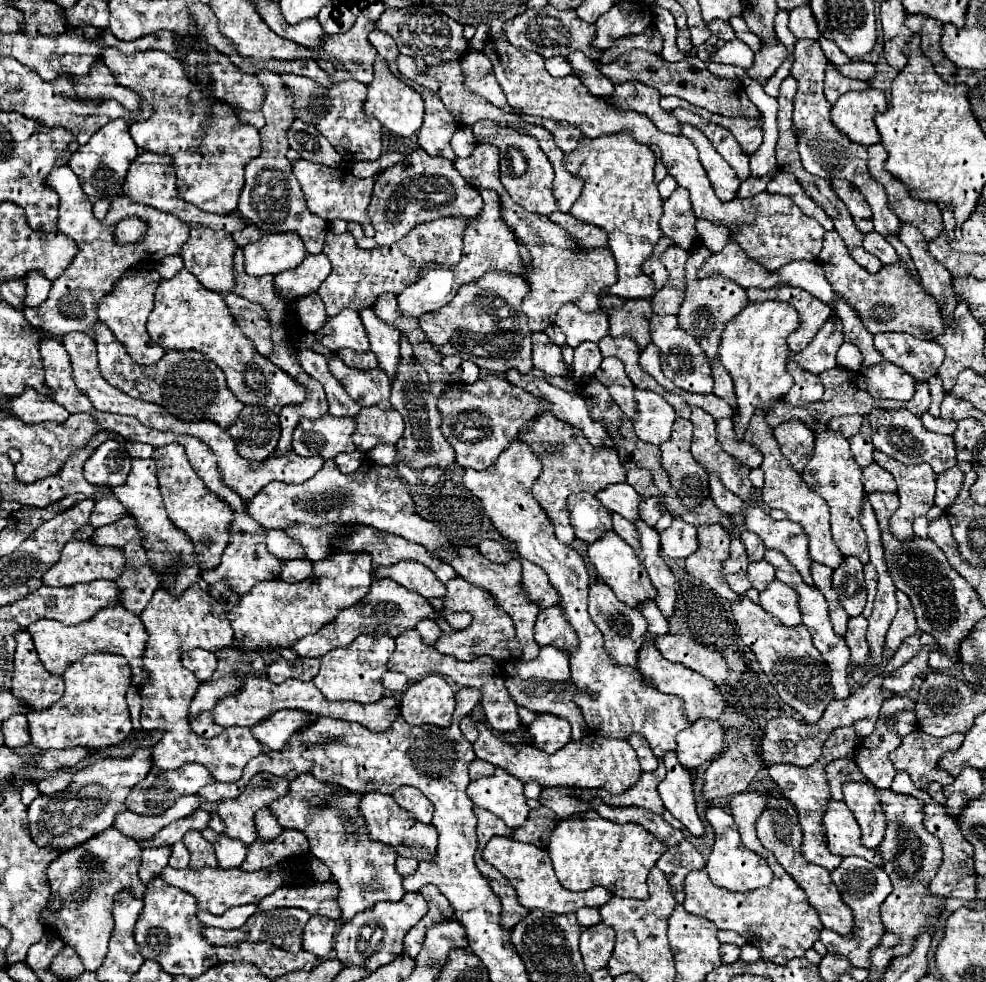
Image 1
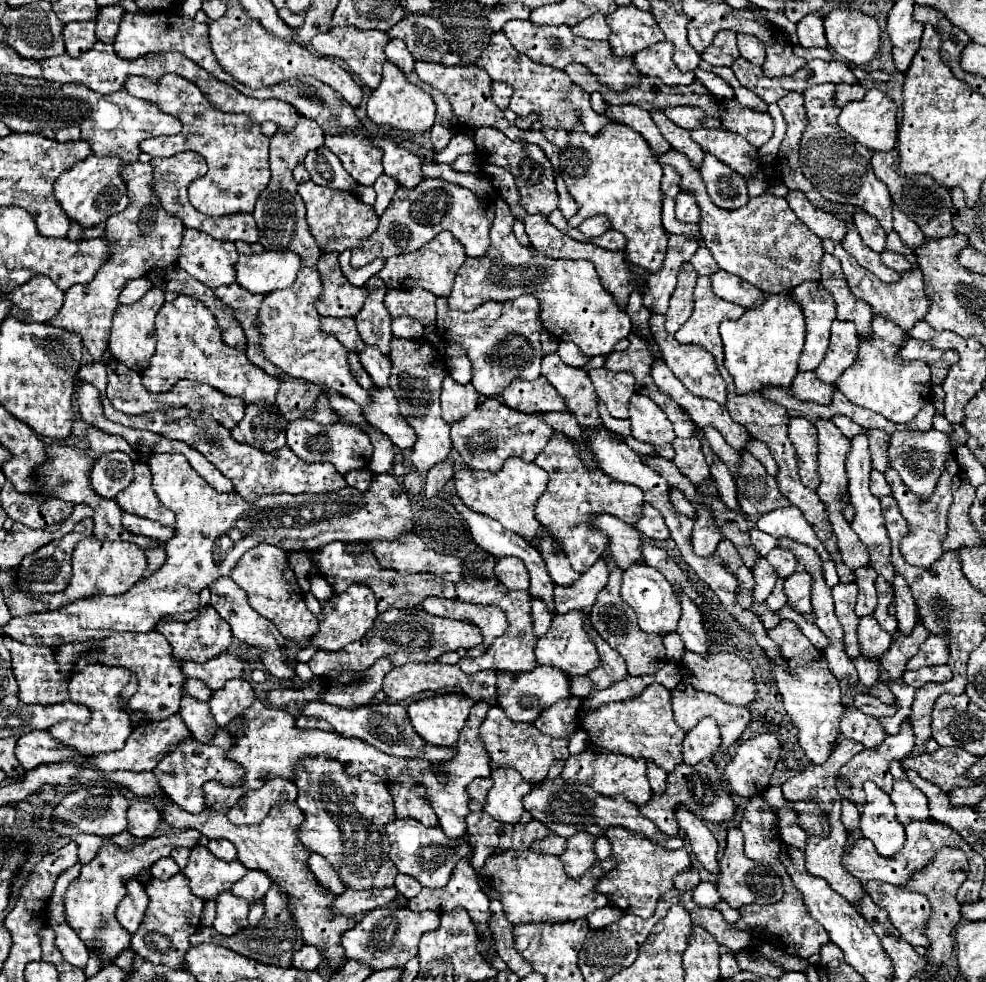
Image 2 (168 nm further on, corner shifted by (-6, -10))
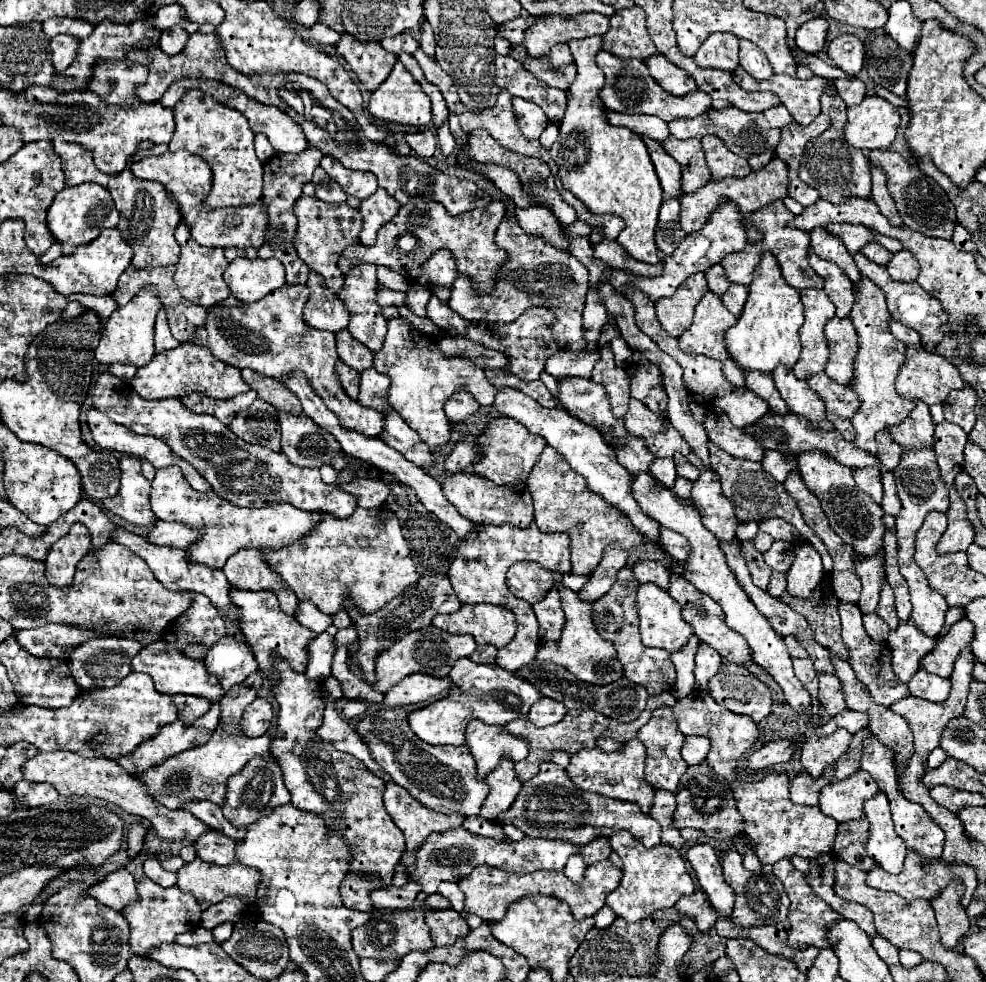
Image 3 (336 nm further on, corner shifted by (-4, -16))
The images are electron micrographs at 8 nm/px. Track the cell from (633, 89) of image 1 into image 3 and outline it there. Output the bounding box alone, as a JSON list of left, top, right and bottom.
[663,136,711,192]

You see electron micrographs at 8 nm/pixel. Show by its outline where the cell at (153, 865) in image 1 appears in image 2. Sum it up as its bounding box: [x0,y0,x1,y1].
[151,858,181,880]

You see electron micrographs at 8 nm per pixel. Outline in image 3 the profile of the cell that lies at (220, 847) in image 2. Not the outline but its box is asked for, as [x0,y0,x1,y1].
[195,832,235,864]

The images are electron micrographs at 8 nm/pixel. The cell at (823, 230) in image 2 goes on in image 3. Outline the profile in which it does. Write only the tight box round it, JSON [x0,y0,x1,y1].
[827,224,873,252]

